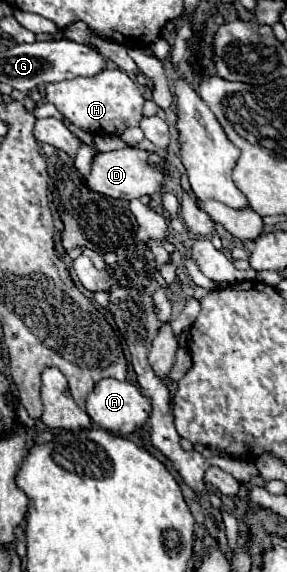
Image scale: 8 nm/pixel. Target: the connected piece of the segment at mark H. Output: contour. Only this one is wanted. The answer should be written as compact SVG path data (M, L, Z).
M106 68L96 76L78 76L66 82L48 84L46 100L52 102L74 126L92 134L106 132L116 136L130 126L138 126L138 122L142 120L144 106L144 98L134 80L130 80L128 74L118 68Z

